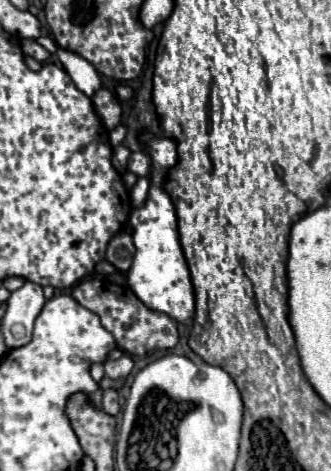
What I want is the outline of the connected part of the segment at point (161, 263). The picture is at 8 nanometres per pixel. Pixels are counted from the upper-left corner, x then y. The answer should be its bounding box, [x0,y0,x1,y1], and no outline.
[128,132,194,322]

